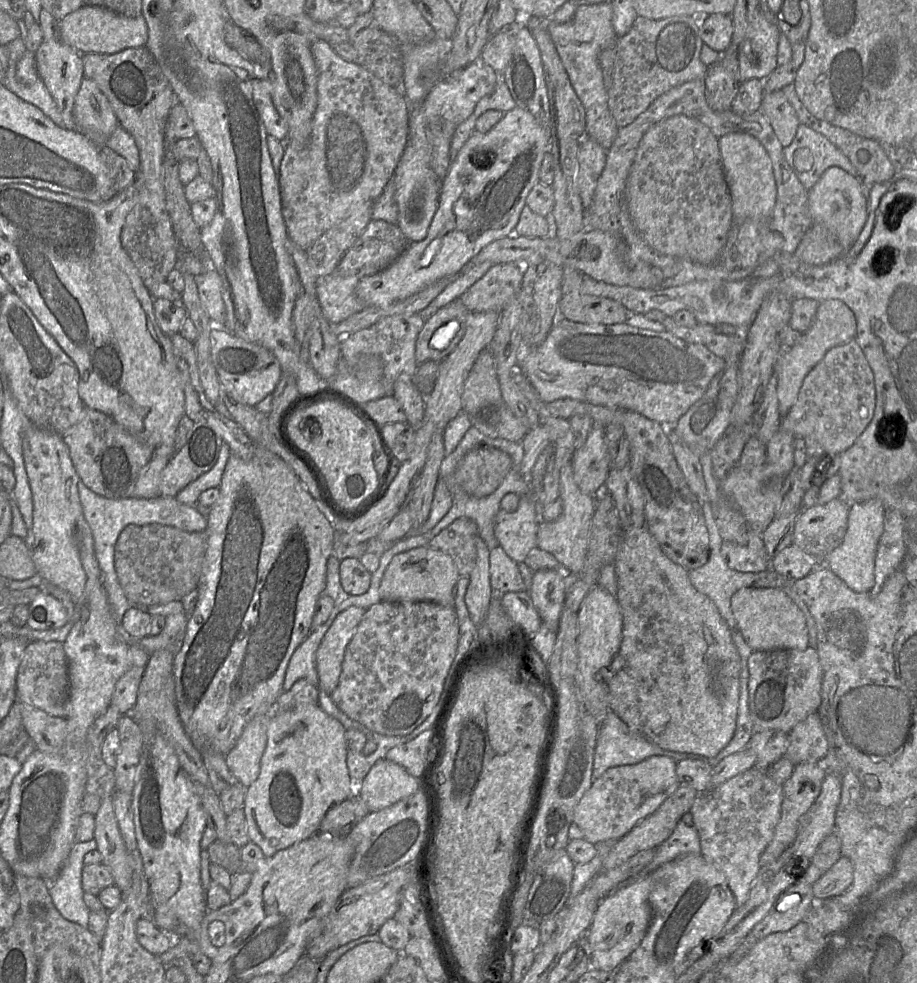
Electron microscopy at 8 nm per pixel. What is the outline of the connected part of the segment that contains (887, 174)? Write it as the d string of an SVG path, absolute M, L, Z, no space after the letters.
M793 83L782 88L789 103L794 108L800 124L807 125L811 129L825 136L832 144L834 144L851 162L860 177L860 185L863 187L863 192L866 192L868 198L868 190L871 186L883 182L887 182L895 176L895 167L888 160L881 147L876 143L876 140L866 139L856 135L846 129L831 125L825 121L815 118L799 100L795 86Z

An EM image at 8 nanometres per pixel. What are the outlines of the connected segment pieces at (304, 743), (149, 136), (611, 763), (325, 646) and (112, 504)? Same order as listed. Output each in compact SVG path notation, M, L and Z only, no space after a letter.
M319 704L298 706L287 711L272 711L260 773L257 780L246 788L242 805L249 839L262 850L266 858L319 832L327 812L354 795L354 781L347 766L345 733L344 726L328 715Z
M145 47L128 48L111 55L82 54L82 59L84 77L98 85L109 100L120 126L134 138L139 150L137 178L140 194L125 218L120 239L149 290L152 284L166 281L168 274L178 265L180 247L166 208L162 177L166 153L165 127L176 97L159 64Z
M610 711L602 722L597 737L593 763L593 780L598 779L609 768L640 763L651 756L662 755L672 759L702 759L698 756L664 750L641 734L631 731L616 713Z
M351 606L339 613L316 651L319 686L331 693L338 685L344 655L366 609Z
M81 480L78 482L78 494L85 519L93 535L95 553L102 571L103 585L110 607L120 625L124 613L131 606L119 583L114 566L115 545L121 531L130 524L158 523L187 532L203 532L207 528L207 517L202 515L195 505L180 503L175 497L109 499L90 490Z

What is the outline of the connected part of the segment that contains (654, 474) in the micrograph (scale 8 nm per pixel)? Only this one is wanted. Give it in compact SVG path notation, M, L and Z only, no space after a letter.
M572 399L545 402L541 415L569 419L574 415L589 417L604 428L610 424L623 426L629 443L630 469L645 499L646 526L665 555L687 571L705 565L710 557L710 539L702 502L691 492L674 457L669 429L635 411L593 405Z

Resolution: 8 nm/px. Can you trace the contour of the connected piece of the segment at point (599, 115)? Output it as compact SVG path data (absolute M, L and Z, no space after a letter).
M608 104L594 105L586 110L585 135L608 151L618 133L618 128L608 110Z

